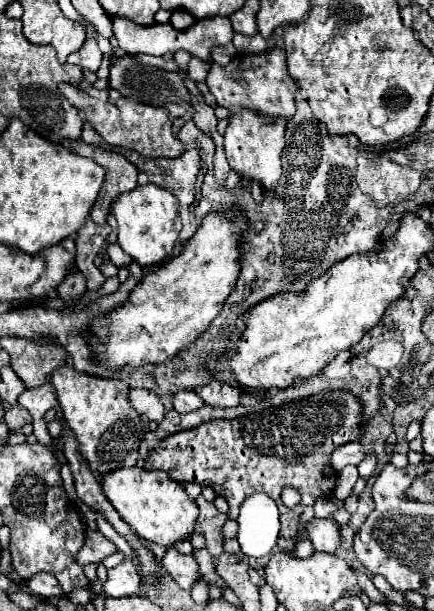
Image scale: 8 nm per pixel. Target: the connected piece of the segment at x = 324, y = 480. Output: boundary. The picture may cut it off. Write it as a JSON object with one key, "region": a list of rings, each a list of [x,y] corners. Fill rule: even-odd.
{"region":[[[325,391],[317,393],[305,399],[295,399],[279,401],[277,405],[271,407],[269,411],[261,413],[249,413],[247,417],[237,417],[237,419],[213,419],[209,423],[203,423],[195,429],[189,431],[179,431],[175,435],[169,435],[159,441],[155,449],[149,451],[145,457],[143,469],[159,469],[165,471],[173,481],[177,483],[199,483],[199,485],[209,485],[219,497],[225,497],[229,503],[229,519],[237,519],[239,507],[245,501],[245,497],[263,491],[267,493],[279,507],[281,511],[281,537],[297,537],[297,525],[299,517],[303,513],[303,507],[313,505],[319,497],[333,497],[335,481],[337,481],[337,471],[331,467],[331,453],[349,443],[349,441],[359,441],[363,437],[361,431],[361,417],[363,417],[363,405],[357,395],[351,391]],[[285,487],[293,487],[301,495],[301,509],[287,509],[281,501],[281,491]]]}

